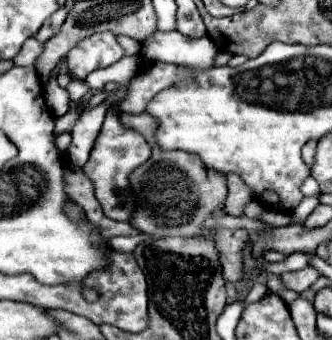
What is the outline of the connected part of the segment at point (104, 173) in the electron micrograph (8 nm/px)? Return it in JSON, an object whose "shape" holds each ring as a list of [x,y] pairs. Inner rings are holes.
{"shape":[[[109,108],[107,114],[105,114],[103,128],[101,128],[97,140],[95,140],[95,146],[93,146],[91,156],[89,156],[87,164],[83,166],[83,170],[93,180],[93,184],[95,184],[95,198],[99,200],[105,216],[109,216],[111,220],[121,220],[121,222],[129,220],[135,202],[131,200],[131,194],[129,194],[129,188],[127,188],[129,186],[127,178],[129,178],[129,174],[137,166],[147,162],[149,154],[151,154],[151,148],[145,142],[145,138],[139,138],[137,132],[133,132],[129,128],[123,128],[119,124],[117,110]]]}

